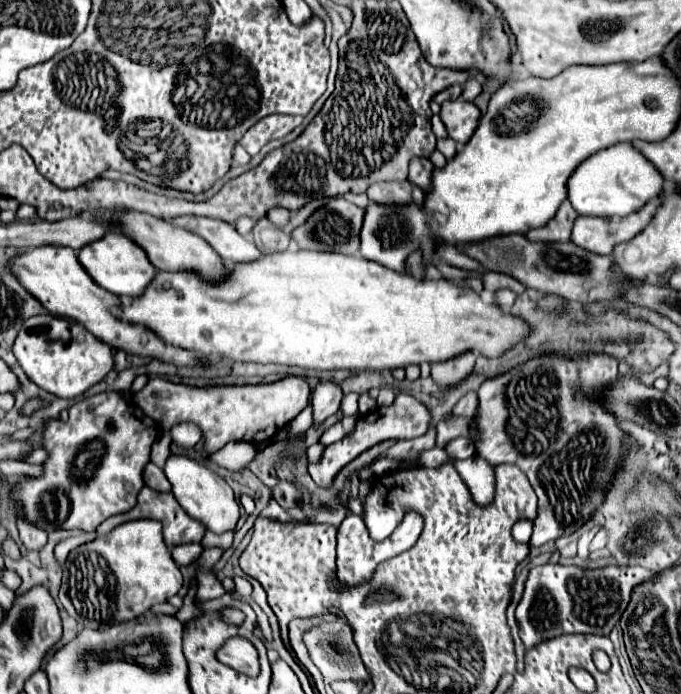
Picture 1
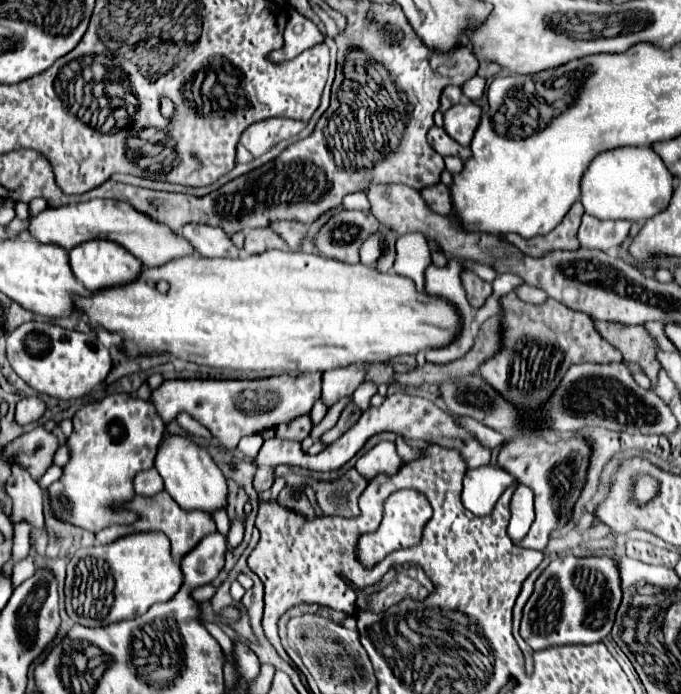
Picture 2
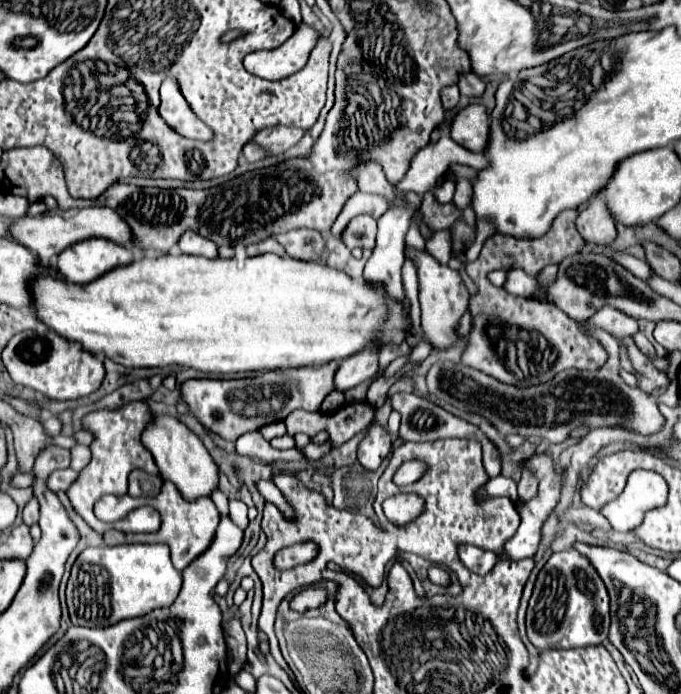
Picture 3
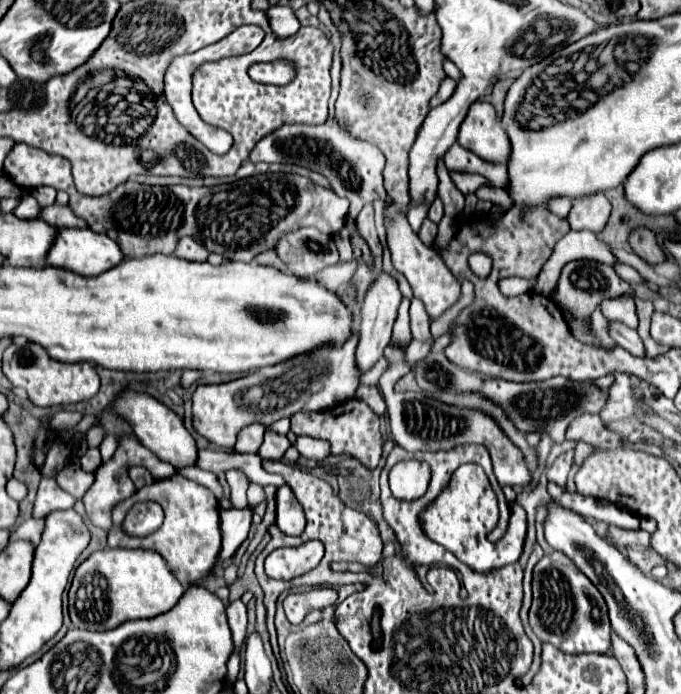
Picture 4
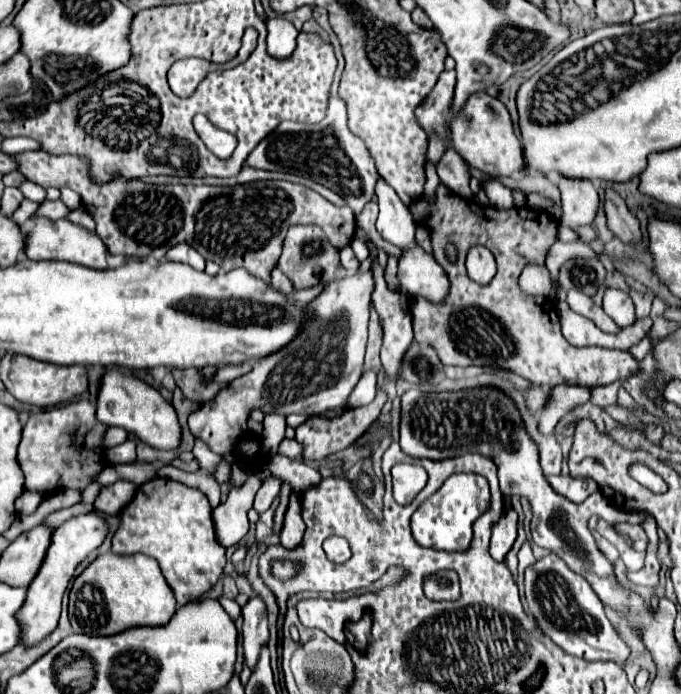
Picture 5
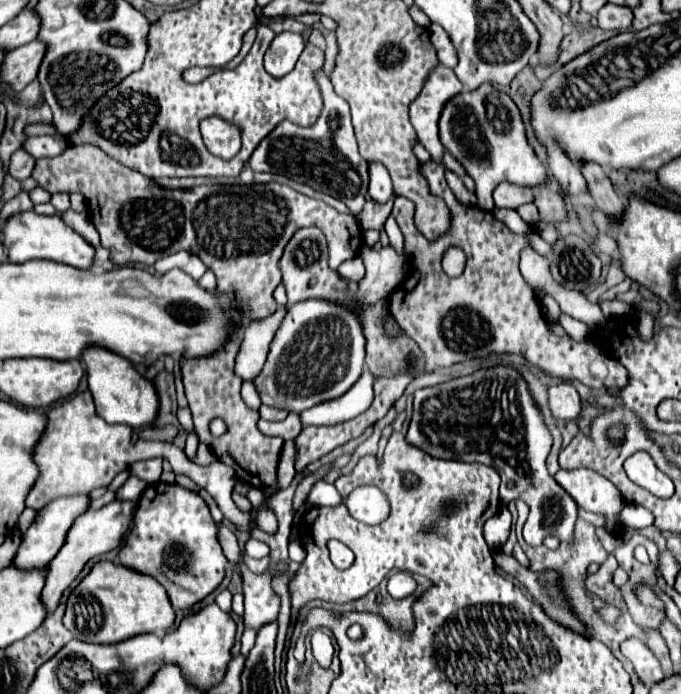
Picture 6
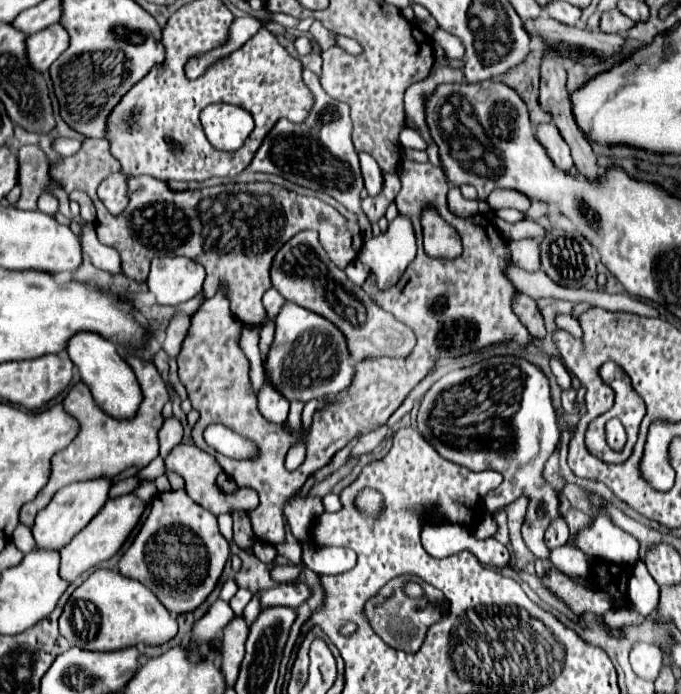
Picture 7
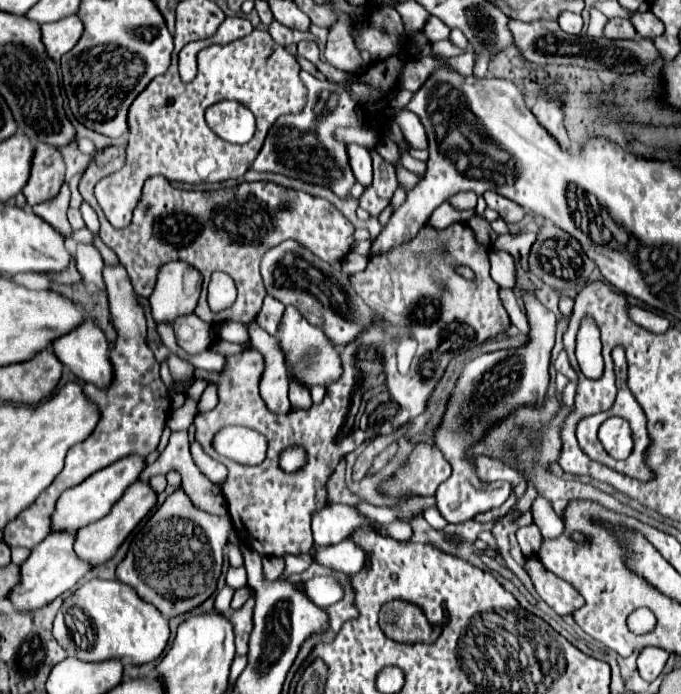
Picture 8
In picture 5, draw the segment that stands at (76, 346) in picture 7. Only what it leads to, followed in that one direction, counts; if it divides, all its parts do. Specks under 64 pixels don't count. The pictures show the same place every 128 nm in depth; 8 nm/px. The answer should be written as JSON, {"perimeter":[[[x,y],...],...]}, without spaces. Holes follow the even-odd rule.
{"perimeter":[[[110,370],[102,376],[102,386],[96,404],[96,418],[106,426],[124,428],[126,432],[134,434],[138,440],[156,450],[174,450],[182,442],[182,430],[172,404],[166,402],[160,396],[160,392],[148,386],[146,382],[134,376],[124,376],[118,370]]]}

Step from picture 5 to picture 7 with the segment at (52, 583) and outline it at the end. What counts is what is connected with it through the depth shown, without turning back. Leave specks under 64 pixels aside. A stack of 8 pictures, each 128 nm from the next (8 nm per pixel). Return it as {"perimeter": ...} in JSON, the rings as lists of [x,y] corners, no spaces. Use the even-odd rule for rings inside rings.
{"perimeter":[[[124,494],[124,496],[114,498],[114,500],[108,500],[104,504],[104,508],[94,516],[94,520],[90,520],[90,524],[86,524],[72,538],[72,542],[62,548],[62,552],[60,552],[60,576],[70,584],[84,570],[90,570],[94,564],[112,558],[122,548],[128,534],[134,530],[134,526],[140,520],[144,508],[146,508],[146,504],[140,498],[136,498],[134,494]]]}

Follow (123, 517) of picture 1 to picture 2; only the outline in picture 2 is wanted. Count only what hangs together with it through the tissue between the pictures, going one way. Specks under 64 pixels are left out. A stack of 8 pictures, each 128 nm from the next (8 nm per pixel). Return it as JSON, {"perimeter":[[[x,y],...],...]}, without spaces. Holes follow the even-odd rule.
{"perimeter":[[[164,490],[154,494],[154,496],[134,496],[134,500],[128,504],[128,508],[138,514],[138,520],[134,524],[114,524],[114,526],[104,528],[100,534],[96,534],[96,540],[100,544],[110,544],[118,536],[126,536],[126,534],[134,534],[134,532],[162,530],[170,538],[170,542],[172,542],[172,556],[174,556],[174,560],[180,562],[180,558],[186,552],[190,552],[204,536],[216,532],[216,524],[214,524],[212,516],[208,516],[204,512],[186,512],[186,510],[182,510],[178,504],[174,504],[174,500],[170,500],[168,492],[164,492]]]}

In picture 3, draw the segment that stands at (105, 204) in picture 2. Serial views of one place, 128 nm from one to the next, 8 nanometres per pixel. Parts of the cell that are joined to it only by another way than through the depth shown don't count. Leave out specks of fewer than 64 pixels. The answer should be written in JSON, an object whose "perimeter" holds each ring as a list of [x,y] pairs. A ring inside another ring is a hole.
{"perimeter":[[[88,206],[82,210],[78,210],[78,208],[46,210],[34,218],[24,216],[20,220],[16,220],[12,224],[10,232],[16,242],[20,242],[22,246],[26,246],[34,254],[38,254],[38,258],[44,266],[56,266],[58,254],[62,250],[74,246],[74,242],[82,242],[88,238],[106,238],[120,246],[132,246],[132,240],[134,240],[134,234],[130,232],[130,226],[122,220],[122,216],[118,216],[118,212],[114,212],[112,208],[106,208],[106,206]]]}

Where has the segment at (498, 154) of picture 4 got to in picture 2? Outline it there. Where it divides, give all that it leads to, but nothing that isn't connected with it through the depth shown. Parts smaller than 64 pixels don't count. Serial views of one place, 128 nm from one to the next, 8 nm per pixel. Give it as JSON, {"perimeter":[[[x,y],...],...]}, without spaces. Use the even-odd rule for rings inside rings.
{"perimeter":[[[474,102],[454,104],[454,108],[444,112],[444,130],[462,146],[470,146],[478,122],[480,122],[480,106],[476,106]]]}

